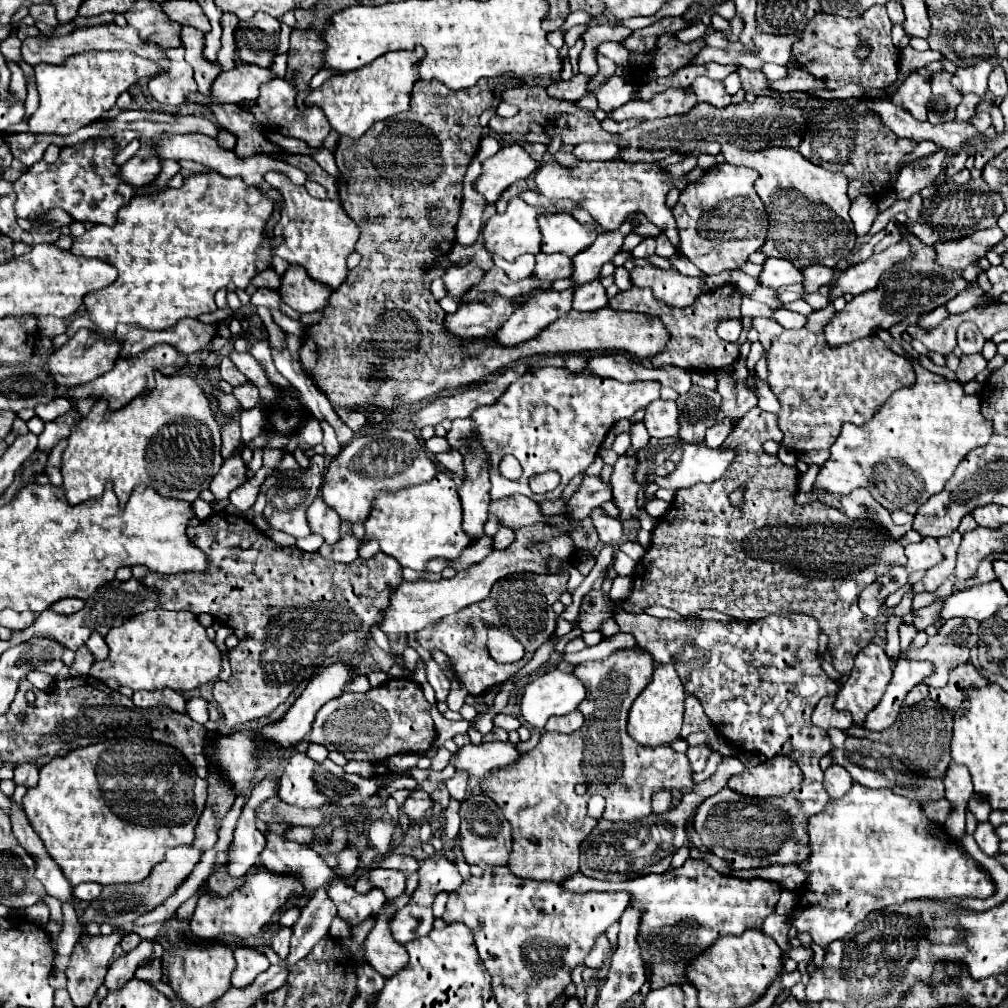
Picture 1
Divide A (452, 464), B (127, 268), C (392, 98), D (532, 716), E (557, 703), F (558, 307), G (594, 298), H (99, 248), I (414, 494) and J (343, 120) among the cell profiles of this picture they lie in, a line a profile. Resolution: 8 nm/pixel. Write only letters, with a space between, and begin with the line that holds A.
A
B H
C J
D E
F
G
I

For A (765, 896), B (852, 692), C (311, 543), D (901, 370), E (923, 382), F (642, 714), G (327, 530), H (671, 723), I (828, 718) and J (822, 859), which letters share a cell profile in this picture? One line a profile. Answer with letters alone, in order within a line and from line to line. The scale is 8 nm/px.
A
B
C
D
E
F H
G
I
J

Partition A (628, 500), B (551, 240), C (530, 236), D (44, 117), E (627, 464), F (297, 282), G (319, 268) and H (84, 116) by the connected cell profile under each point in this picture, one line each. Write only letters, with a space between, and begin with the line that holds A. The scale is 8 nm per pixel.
A E
B
C
D H
F
G

